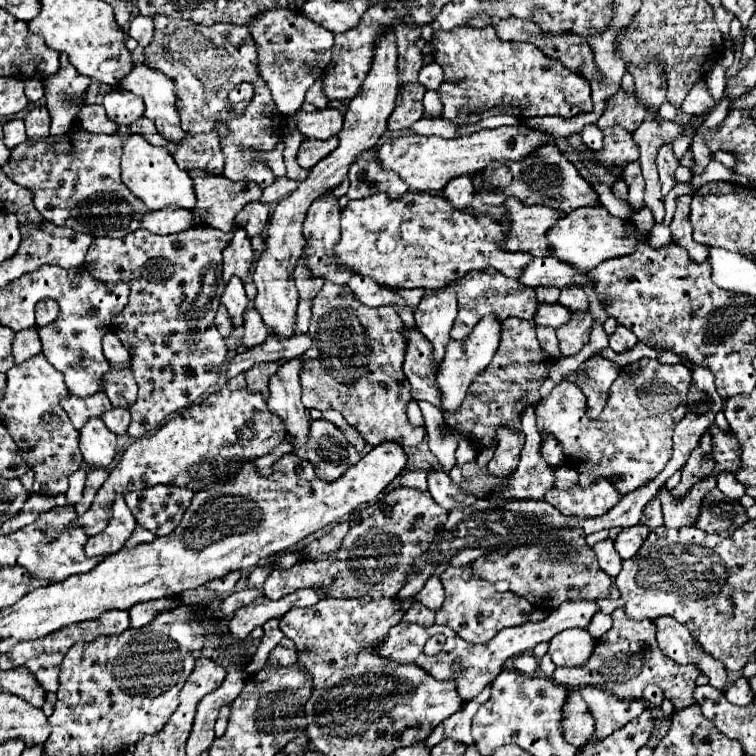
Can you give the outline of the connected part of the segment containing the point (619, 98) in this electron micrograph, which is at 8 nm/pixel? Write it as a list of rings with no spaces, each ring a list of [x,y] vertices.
[[[620,89],[616,95],[612,95],[606,101],[606,109],[604,109],[604,113],[596,125],[600,129],[620,125],[626,131],[634,133],[638,129],[638,125],[642,123],[644,115],[646,115],[646,107],[640,103],[640,99],[636,95],[626,95]]]

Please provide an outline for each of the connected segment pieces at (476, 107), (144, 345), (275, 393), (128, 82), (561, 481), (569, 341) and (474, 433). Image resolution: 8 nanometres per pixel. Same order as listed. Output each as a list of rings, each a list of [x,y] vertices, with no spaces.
[[[460,27],[456,33],[434,33],[434,61],[442,65],[446,73],[444,85],[440,85],[438,93],[442,99],[442,119],[448,123],[462,127],[466,123],[478,123],[492,115],[514,115],[520,119],[528,117],[574,117],[580,113],[592,111],[592,97],[590,97],[590,83],[584,81],[580,75],[572,73],[560,61],[552,61],[544,57],[540,49],[532,43],[516,43],[516,41],[500,41],[496,37],[496,29],[468,29]]]
[[[214,227],[186,229],[176,235],[154,235],[148,231],[128,233],[124,239],[98,237],[88,249],[88,271],[100,281],[116,283],[124,281],[132,289],[128,309],[120,313],[120,325],[112,325],[112,331],[120,337],[122,345],[132,355],[132,373],[138,383],[138,399],[132,405],[132,423],[128,435],[144,437],[158,429],[172,413],[186,409],[220,379],[222,365],[226,363],[228,347],[220,337],[214,317],[224,291],[220,277],[222,251],[232,241],[232,233],[222,233]]]
[[[298,357],[282,365],[276,375],[272,375],[268,397],[268,409],[284,421],[286,435],[294,439],[294,451],[306,445],[310,431],[306,407],[300,401],[300,365],[302,361]]]
[[[134,65],[132,75],[124,79],[124,89],[144,99],[144,115],[156,123],[166,141],[180,143],[184,139],[186,133],[180,127],[172,79],[164,77],[164,73],[156,73],[156,69],[148,69],[146,65]]]
[[[562,465],[560,469],[556,469],[556,481],[554,481],[554,487],[556,489],[570,489],[574,487],[578,481],[578,471],[570,465]]]
[[[584,313],[584,315],[570,317],[566,325],[556,330],[560,351],[564,357],[576,355],[588,343],[592,325],[594,325],[594,317],[590,313]]]
[[[508,317],[504,323],[502,333],[502,345],[496,351],[492,363],[476,377],[476,383],[466,393],[466,399],[462,401],[460,409],[454,413],[444,413],[446,423],[460,431],[468,441],[482,445],[482,449],[490,449],[492,445],[498,445],[496,439],[496,427],[504,425],[510,431],[520,433],[520,417],[528,407],[536,407],[540,403],[540,387],[542,381],[550,375],[550,357],[540,347],[540,341],[536,337],[536,323]]]

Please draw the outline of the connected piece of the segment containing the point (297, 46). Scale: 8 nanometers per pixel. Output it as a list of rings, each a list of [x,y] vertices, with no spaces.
[[[272,9],[264,13],[264,17],[258,17],[250,25],[250,33],[254,35],[254,41],[258,45],[260,75],[272,91],[272,99],[278,111],[284,115],[296,113],[304,101],[304,93],[330,63],[334,35],[322,25],[308,21],[304,15],[298,17],[290,9]]]

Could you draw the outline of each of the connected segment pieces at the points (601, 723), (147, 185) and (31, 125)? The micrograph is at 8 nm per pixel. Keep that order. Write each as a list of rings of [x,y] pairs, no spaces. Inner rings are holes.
[[[582,687],[580,693],[596,719],[594,739],[612,735],[632,719],[640,717],[640,713],[646,709],[644,699],[620,699],[598,687]]]
[[[128,135],[124,141],[122,181],[152,211],[164,209],[168,205],[176,205],[176,207],[182,207],[188,211],[192,211],[196,207],[196,195],[194,195],[194,187],[192,187],[192,179],[190,179],[188,171],[184,171],[176,165],[174,157],[168,153],[166,147],[154,147],[140,135]]]
[[[34,107],[26,117],[26,135],[32,141],[42,141],[44,137],[50,135],[50,115],[46,107]]]

